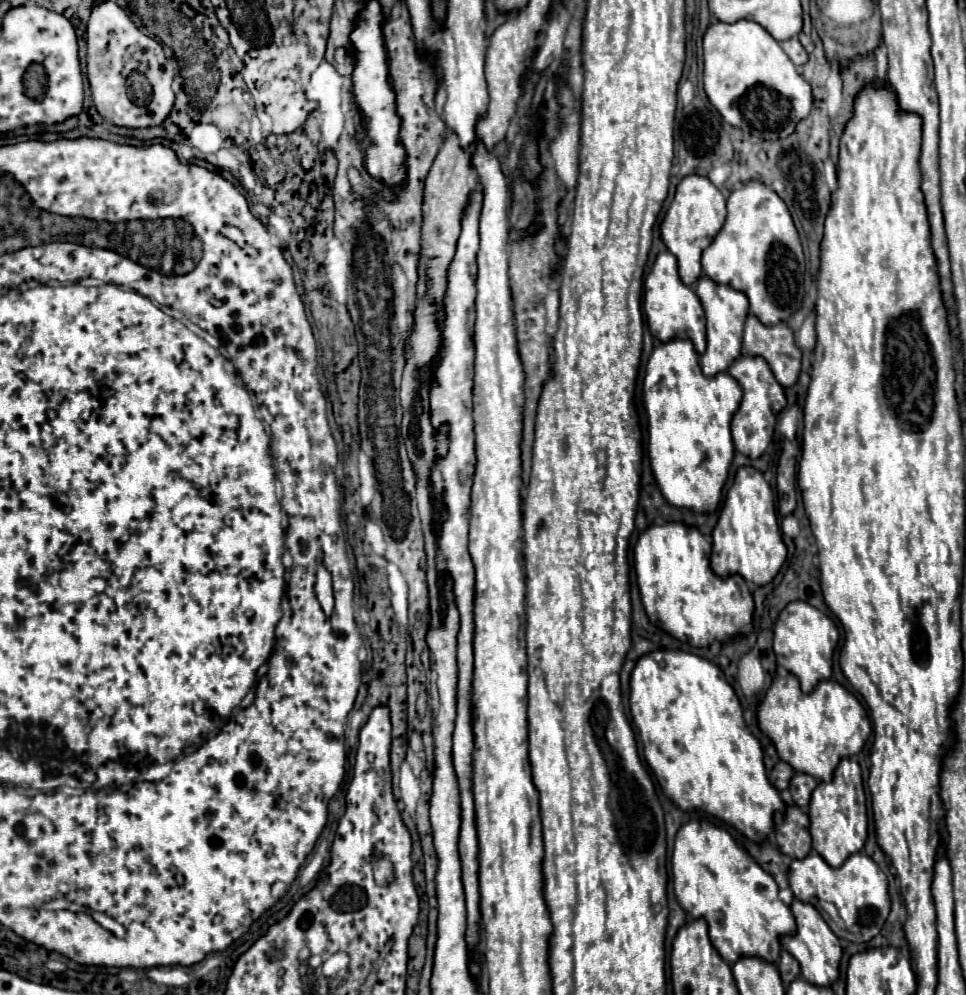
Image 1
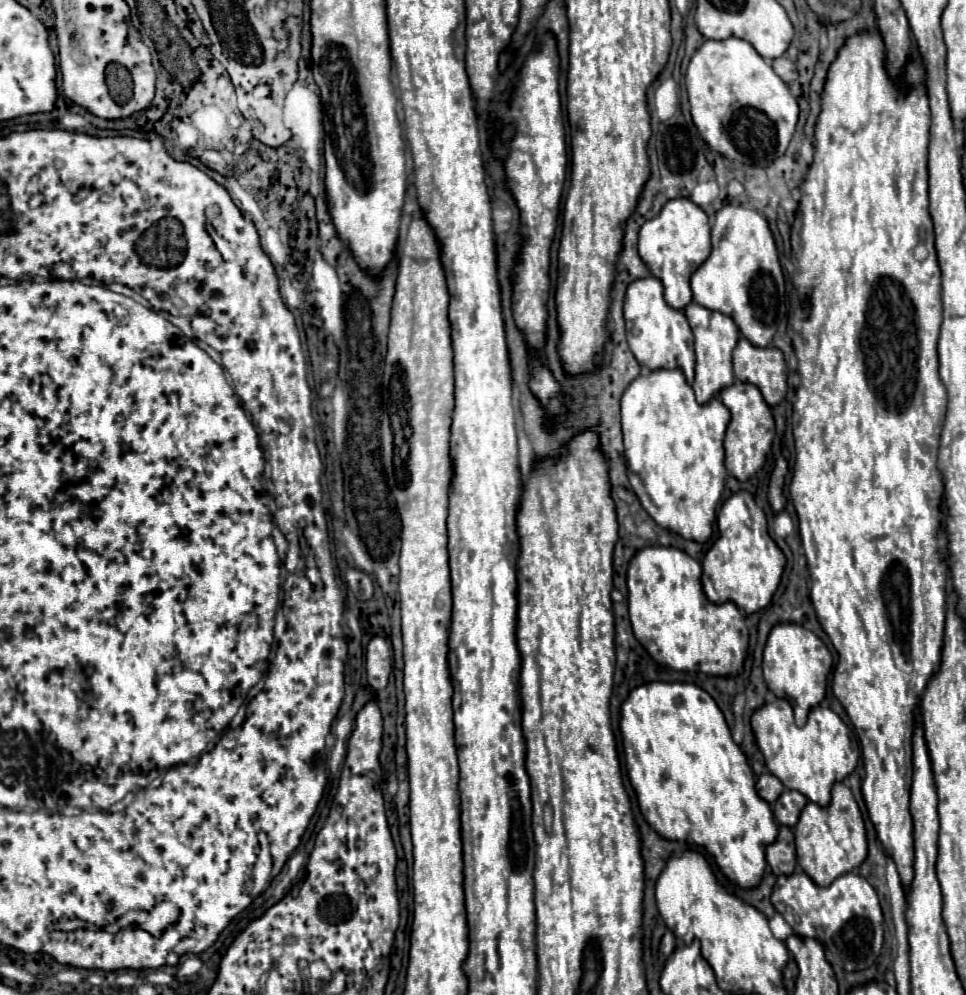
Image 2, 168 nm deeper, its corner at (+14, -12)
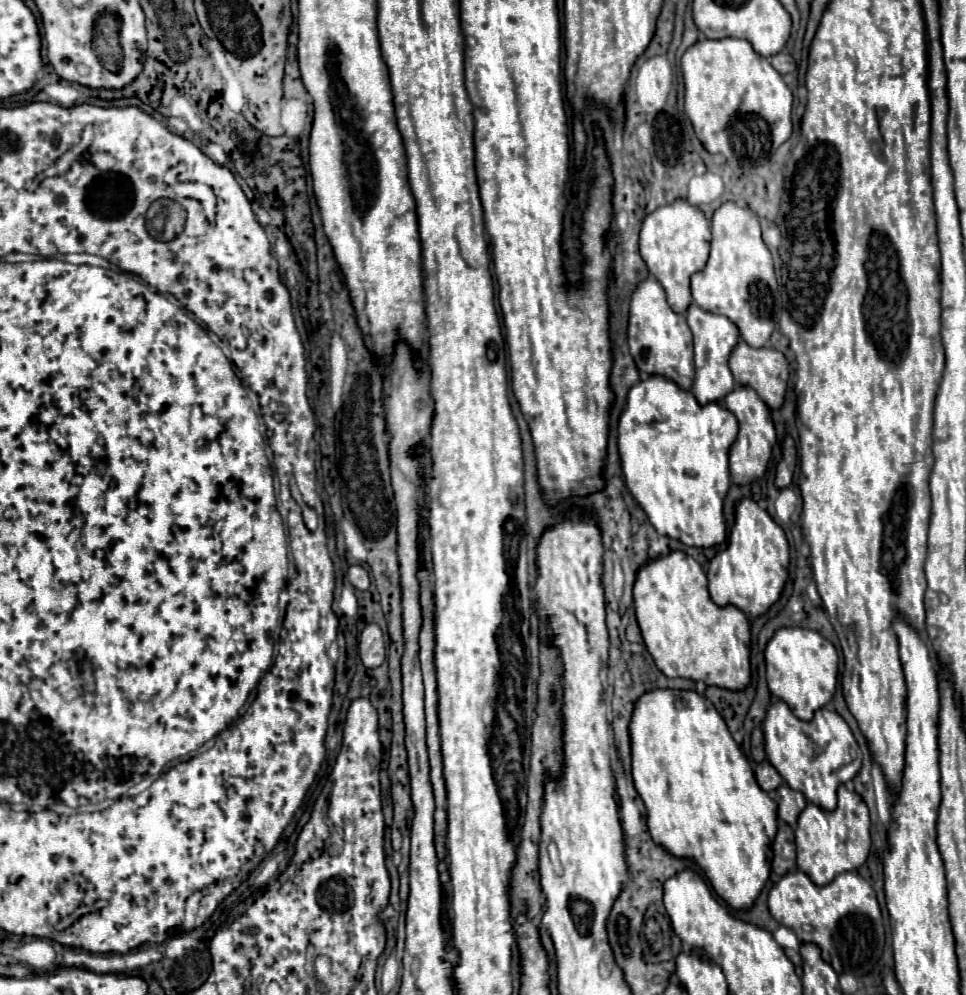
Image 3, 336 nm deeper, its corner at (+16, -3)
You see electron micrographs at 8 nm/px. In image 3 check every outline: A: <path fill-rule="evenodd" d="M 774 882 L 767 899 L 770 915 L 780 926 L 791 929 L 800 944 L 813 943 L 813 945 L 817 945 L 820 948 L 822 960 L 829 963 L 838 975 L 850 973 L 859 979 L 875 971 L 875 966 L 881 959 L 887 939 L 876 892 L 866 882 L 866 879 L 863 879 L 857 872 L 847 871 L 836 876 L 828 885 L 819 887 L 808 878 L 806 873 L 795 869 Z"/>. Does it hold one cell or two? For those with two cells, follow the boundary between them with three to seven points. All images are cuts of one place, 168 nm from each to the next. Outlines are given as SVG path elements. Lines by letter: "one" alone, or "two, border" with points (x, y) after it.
A: one

